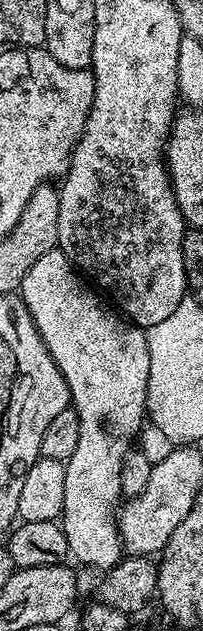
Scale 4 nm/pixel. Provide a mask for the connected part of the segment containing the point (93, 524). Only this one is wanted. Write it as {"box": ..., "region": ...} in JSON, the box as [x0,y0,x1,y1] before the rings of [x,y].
{"box":[20,247,150,571],"region":[[[57,247],[48,251],[48,255],[40,255],[40,259],[32,263],[32,271],[24,275],[20,290],[22,301],[32,315],[34,326],[42,336],[42,342],[48,347],[54,365],[60,367],[68,383],[72,408],[76,411],[80,423],[76,451],[72,451],[70,460],[65,462],[64,507],[60,524],[68,539],[70,557],[73,560],[83,561],[94,569],[105,571],[121,561],[124,556],[122,537],[118,533],[116,506],[123,500],[122,461],[126,454],[131,452],[138,430],[142,428],[144,418],[147,416],[146,388],[150,360],[145,332],[125,316],[119,315],[113,308],[105,309],[98,302],[97,295],[99,296],[79,276],[62,250]]]}

